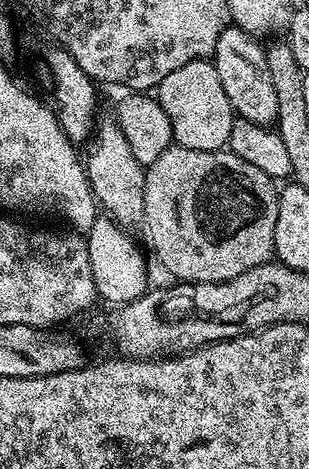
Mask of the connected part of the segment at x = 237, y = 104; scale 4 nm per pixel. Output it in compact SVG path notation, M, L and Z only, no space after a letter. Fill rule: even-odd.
M228 27L221 31L221 39L217 39L213 60L217 75L221 75L221 87L225 87L225 95L229 95L229 103L235 108L236 114L258 125L274 126L277 119L277 91L273 91L264 46L245 30Z

